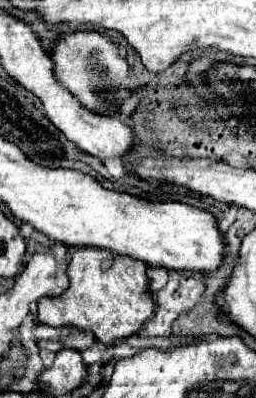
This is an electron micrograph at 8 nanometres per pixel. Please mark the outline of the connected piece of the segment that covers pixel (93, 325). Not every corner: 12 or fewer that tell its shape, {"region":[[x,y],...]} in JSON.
{"region":[[79,248],[37,322],[103,344],[153,312],[141,260]]}

